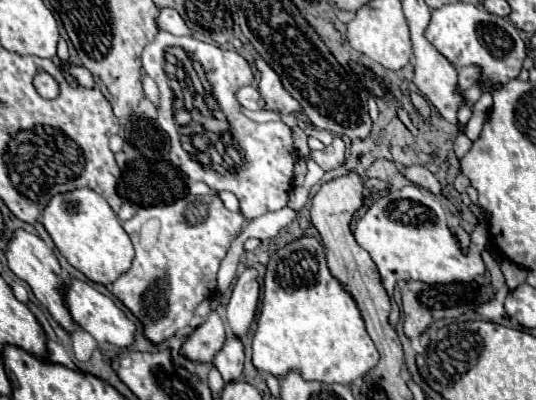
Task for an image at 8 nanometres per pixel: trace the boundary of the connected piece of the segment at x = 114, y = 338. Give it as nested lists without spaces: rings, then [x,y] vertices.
[[[73,279],[71,281],[71,287],[67,289],[65,293],[65,299],[67,299],[67,307],[73,315],[73,319],[89,333],[97,339],[97,343],[101,345],[113,345],[117,349],[125,349],[125,347],[131,347],[133,341],[135,341],[135,323],[123,313],[123,309],[119,309],[115,305],[115,301],[103,293],[99,293],[95,287],[91,287],[89,283],[85,281],[77,281]]]

